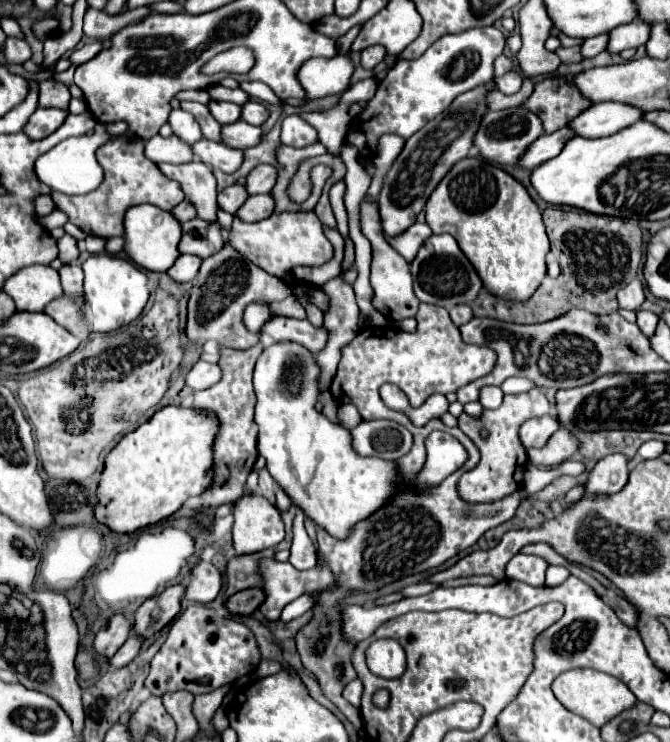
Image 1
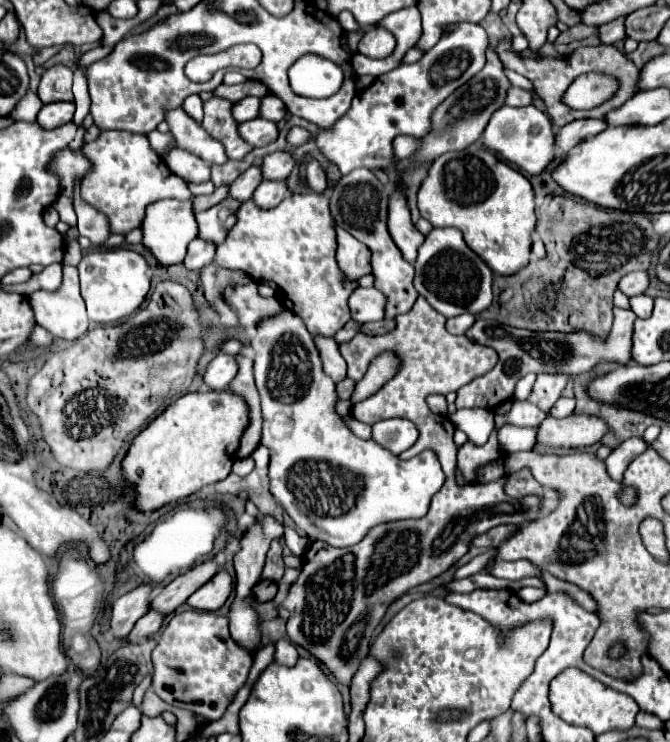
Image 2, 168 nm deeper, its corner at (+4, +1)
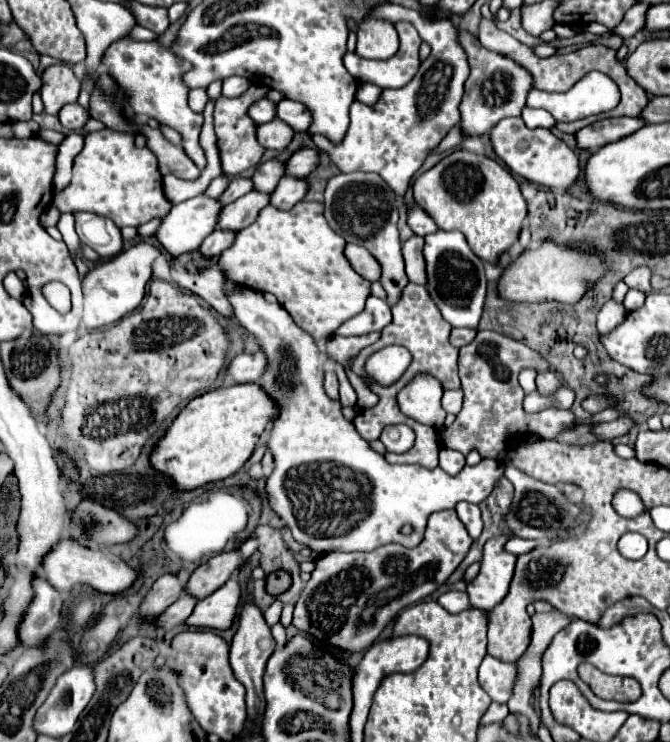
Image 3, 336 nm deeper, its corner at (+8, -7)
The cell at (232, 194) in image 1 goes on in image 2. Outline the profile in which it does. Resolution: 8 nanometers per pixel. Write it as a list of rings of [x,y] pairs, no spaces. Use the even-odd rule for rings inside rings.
[[[250,167],[248,171],[244,171],[234,183],[230,183],[228,195],[236,201],[248,201],[254,193],[254,189],[260,185],[262,177],[260,177],[260,167]]]

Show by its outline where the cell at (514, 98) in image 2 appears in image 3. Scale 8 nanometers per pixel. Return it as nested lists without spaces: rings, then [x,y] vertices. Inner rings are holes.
[[[524,107],[522,119],[524,119],[526,127],[530,127],[530,129],[536,129],[536,127],[552,129],[552,127],[556,125],[556,119],[552,119],[544,109],[530,109],[530,107]]]

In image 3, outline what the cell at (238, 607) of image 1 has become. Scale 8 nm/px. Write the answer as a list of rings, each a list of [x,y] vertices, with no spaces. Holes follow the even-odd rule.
[[[280,569],[280,571],[274,571],[274,573],[268,575],[266,591],[268,591],[270,595],[280,595],[280,593],[284,593],[290,585],[292,585],[292,577],[288,575],[288,571]]]

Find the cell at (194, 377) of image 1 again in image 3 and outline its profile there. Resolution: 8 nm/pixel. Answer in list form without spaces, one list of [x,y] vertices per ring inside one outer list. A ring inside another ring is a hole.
[[[262,351],[258,353],[242,353],[238,357],[232,359],[232,363],[228,365],[228,375],[232,375],[238,383],[258,383],[262,373],[266,371],[266,355]]]

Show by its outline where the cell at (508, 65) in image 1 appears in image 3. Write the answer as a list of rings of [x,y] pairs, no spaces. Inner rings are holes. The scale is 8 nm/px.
[[[588,73],[588,77],[580,79],[572,89],[568,89],[564,93],[544,93],[544,91],[532,89],[532,93],[528,95],[530,107],[546,109],[556,121],[566,121],[566,123],[604,113],[608,109],[614,109],[618,105],[618,101],[620,101],[618,85],[614,81],[610,81],[610,77],[604,75],[604,73]]]

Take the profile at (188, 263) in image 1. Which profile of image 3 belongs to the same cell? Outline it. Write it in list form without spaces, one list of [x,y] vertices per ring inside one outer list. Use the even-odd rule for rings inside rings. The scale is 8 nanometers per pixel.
[[[214,229],[214,231],[204,239],[204,243],[200,245],[200,251],[202,251],[204,257],[220,255],[224,249],[228,249],[228,247],[234,243],[234,237],[236,237],[236,231]]]

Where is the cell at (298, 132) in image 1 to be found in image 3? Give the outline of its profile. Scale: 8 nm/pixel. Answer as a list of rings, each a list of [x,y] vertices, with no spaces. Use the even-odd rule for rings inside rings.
[[[392,3],[378,5],[368,17],[380,17],[392,23],[410,21],[418,29],[420,37],[432,47],[432,53],[426,61],[422,61],[418,73],[408,85],[400,89],[384,89],[374,107],[354,101],[350,107],[350,127],[342,143],[332,143],[322,135],[314,135],[314,143],[320,151],[330,155],[342,173],[378,173],[396,195],[404,195],[412,175],[422,167],[430,151],[436,149],[446,133],[460,123],[458,105],[462,101],[464,81],[468,79],[468,63],[464,49],[460,49],[460,43],[456,41],[456,27],[448,19],[428,21],[418,11]]]

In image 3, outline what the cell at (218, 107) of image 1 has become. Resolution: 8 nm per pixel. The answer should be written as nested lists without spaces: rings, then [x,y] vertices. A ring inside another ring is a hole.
[[[264,97],[264,99],[260,99],[260,101],[256,101],[256,103],[252,105],[252,109],[248,111],[248,115],[250,115],[258,125],[268,123],[268,121],[276,119],[276,103]]]

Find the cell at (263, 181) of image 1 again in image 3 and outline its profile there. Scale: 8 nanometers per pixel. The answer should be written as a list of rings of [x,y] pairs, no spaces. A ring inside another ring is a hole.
[[[300,149],[288,159],[286,173],[294,177],[308,177],[320,163],[320,151],[318,149]]]

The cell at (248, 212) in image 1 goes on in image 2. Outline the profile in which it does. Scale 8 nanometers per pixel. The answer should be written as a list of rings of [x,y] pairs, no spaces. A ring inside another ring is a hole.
[[[262,181],[256,187],[252,201],[260,209],[272,209],[286,197],[286,191],[288,191],[288,187],[284,181]]]

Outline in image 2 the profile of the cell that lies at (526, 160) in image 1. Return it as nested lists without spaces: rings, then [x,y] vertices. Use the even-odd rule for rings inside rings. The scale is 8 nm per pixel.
[[[582,119],[582,121],[572,121],[564,127],[558,129],[554,135],[554,157],[562,159],[572,147],[576,147],[584,137],[596,135],[604,131],[608,125],[604,125],[602,119]]]

